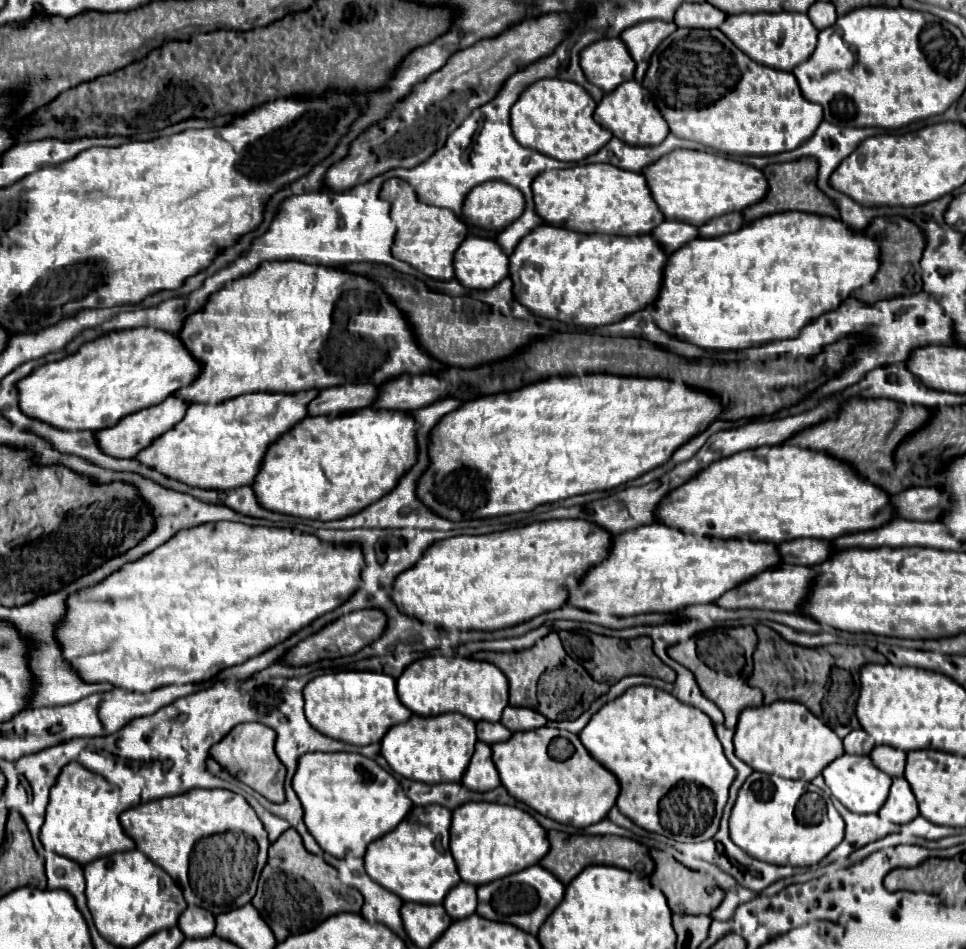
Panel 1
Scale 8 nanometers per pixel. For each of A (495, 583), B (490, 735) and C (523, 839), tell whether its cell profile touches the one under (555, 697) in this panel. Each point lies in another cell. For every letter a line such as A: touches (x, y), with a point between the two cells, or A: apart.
A: apart
B: apart
C: apart

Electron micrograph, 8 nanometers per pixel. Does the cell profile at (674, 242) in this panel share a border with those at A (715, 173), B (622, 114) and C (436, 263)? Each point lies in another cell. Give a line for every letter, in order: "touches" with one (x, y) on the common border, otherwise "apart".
A: touches (683, 221)
B: apart
C: apart

